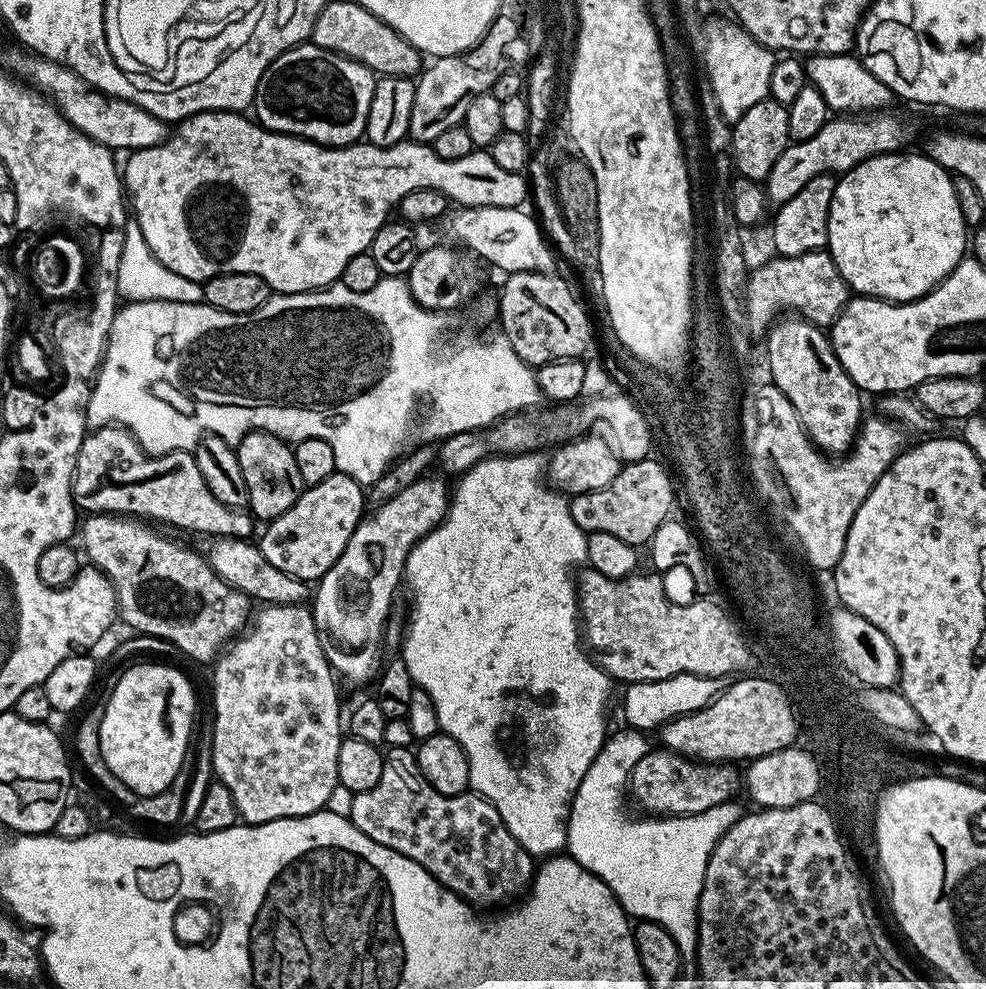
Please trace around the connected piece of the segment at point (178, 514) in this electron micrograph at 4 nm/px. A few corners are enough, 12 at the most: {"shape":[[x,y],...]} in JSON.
{"shape":[[119,426],[85,435],[77,509],[253,535],[191,451],[149,456]]}

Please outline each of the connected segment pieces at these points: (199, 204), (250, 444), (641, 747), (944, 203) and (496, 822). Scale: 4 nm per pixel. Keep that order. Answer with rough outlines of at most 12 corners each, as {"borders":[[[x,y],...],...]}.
{"borders":[[[199,112],[122,164],[174,274],[315,292],[400,199],[518,208],[491,151]],[[247,432],[235,449],[257,521],[278,518],[306,486],[289,441]],[[614,732],[572,799],[567,855],[695,957],[708,859],[742,809],[624,809],[650,744]],[[885,152],[836,181],[827,253],[907,302],[965,259],[952,176]],[[384,752],[350,819],[473,906],[532,883],[534,858],[483,798],[438,794]]]}

